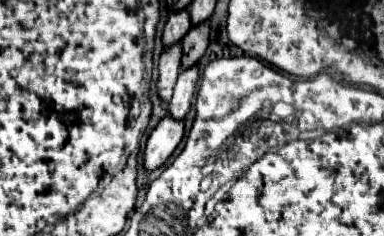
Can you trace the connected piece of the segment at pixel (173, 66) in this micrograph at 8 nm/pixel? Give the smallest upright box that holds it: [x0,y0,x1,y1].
[157,43,181,101]

